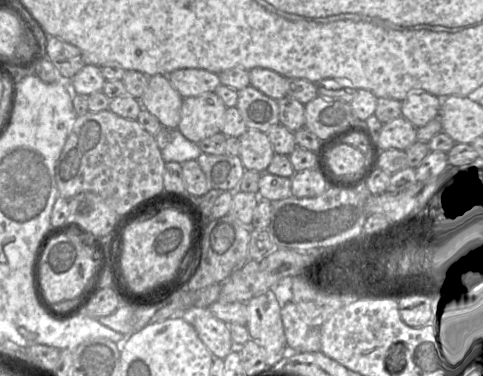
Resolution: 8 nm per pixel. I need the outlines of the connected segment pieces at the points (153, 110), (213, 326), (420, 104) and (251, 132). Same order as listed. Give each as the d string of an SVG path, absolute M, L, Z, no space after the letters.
M168 75L149 77L146 91L139 101L142 108L154 115L162 127L177 129L183 98L170 83Z
M193 316L190 323L213 357L224 359L233 349L227 323L215 316Z
M413 91L402 100L402 116L416 128L426 125L440 113L442 98L426 91Z
M248 128L239 138L239 157L246 170L265 173L275 154L265 132Z

